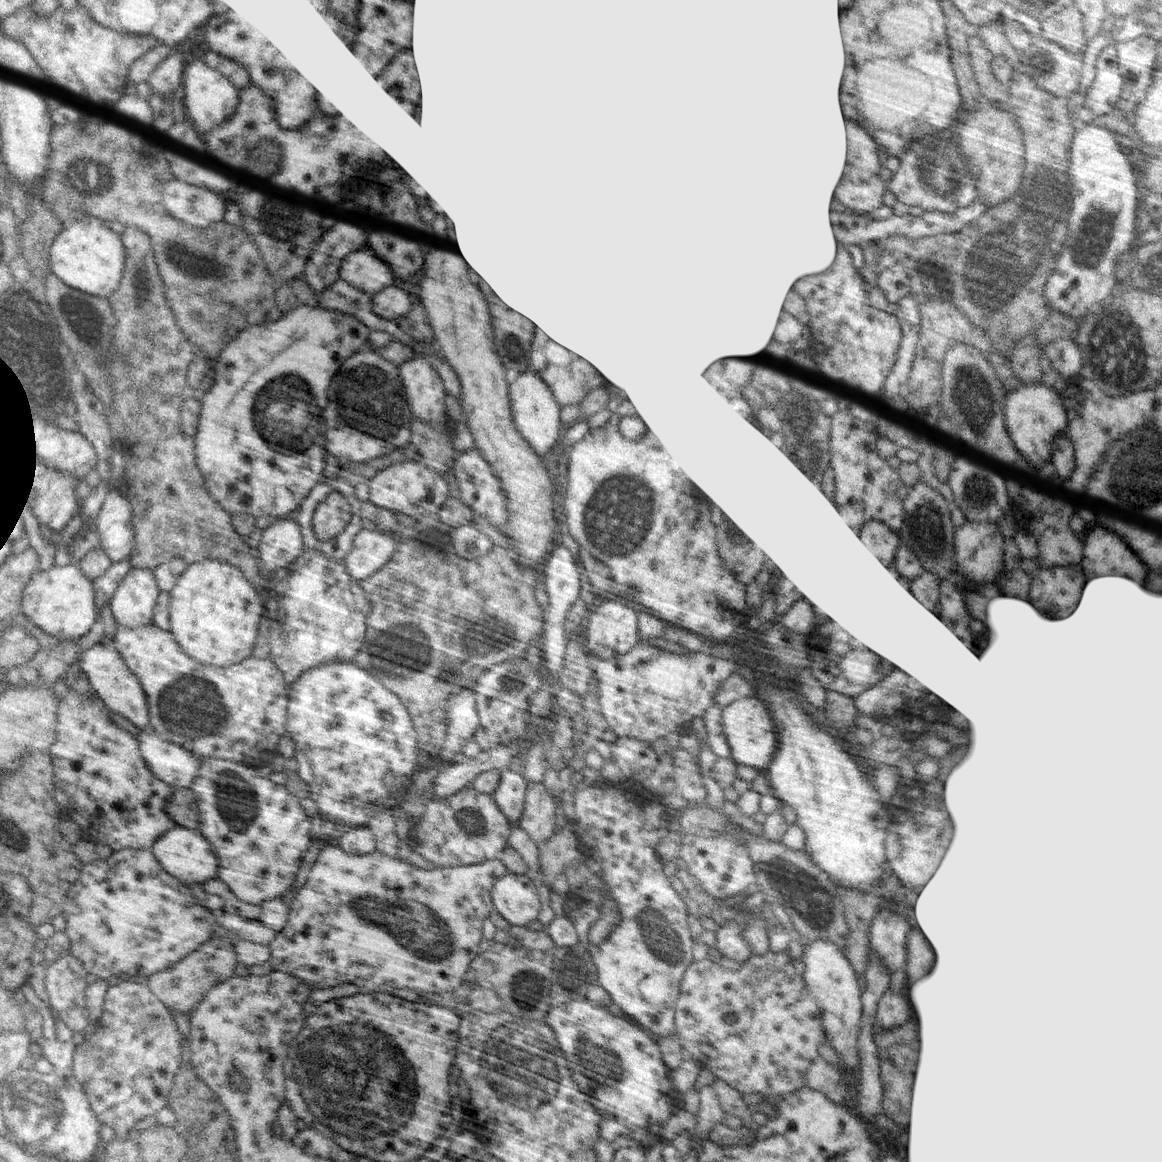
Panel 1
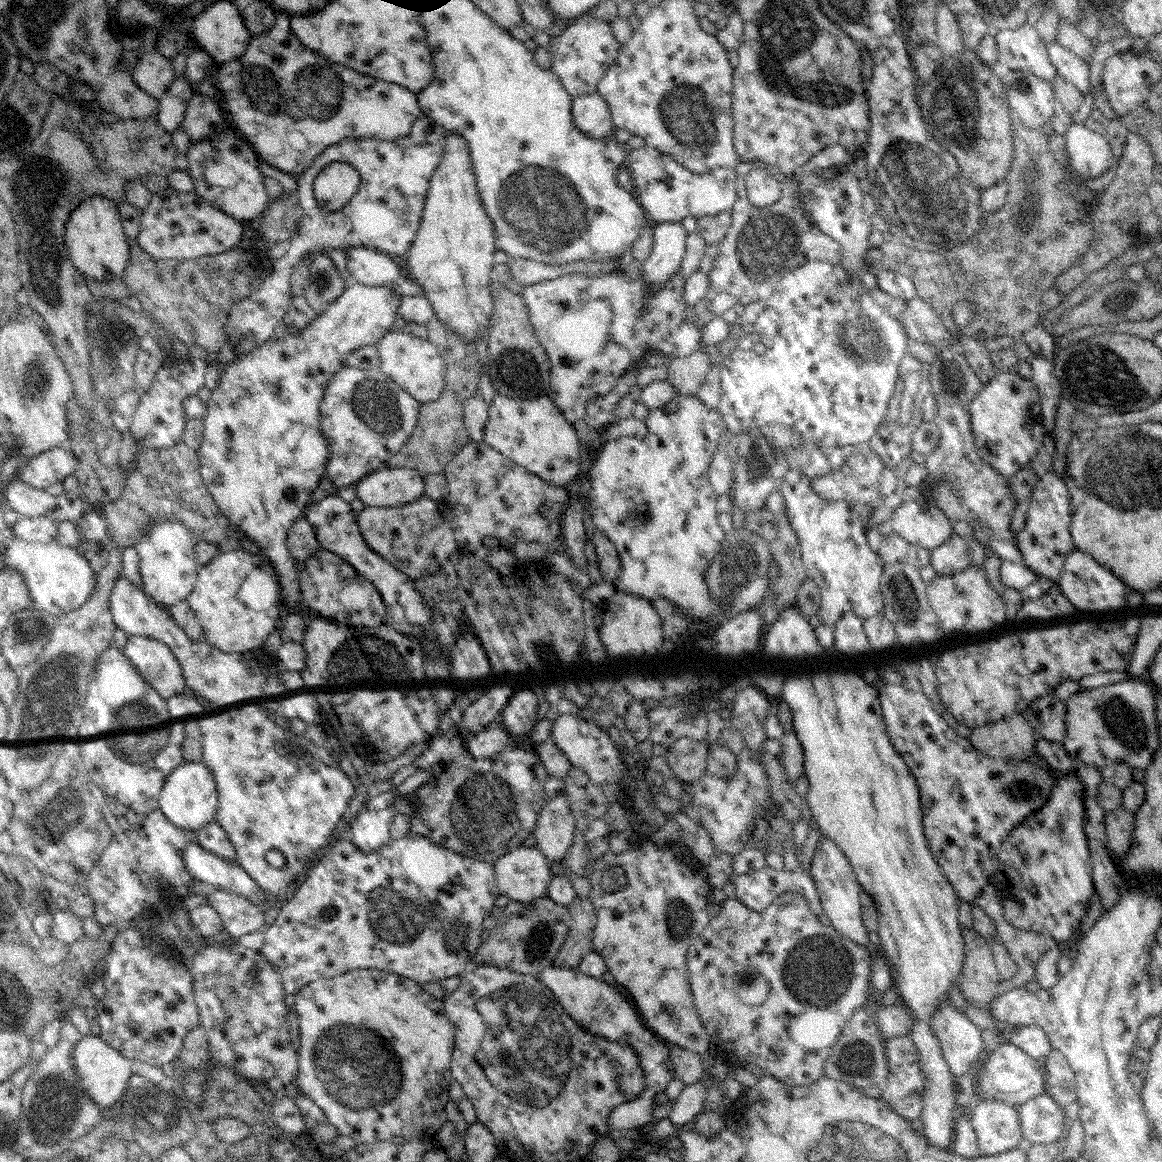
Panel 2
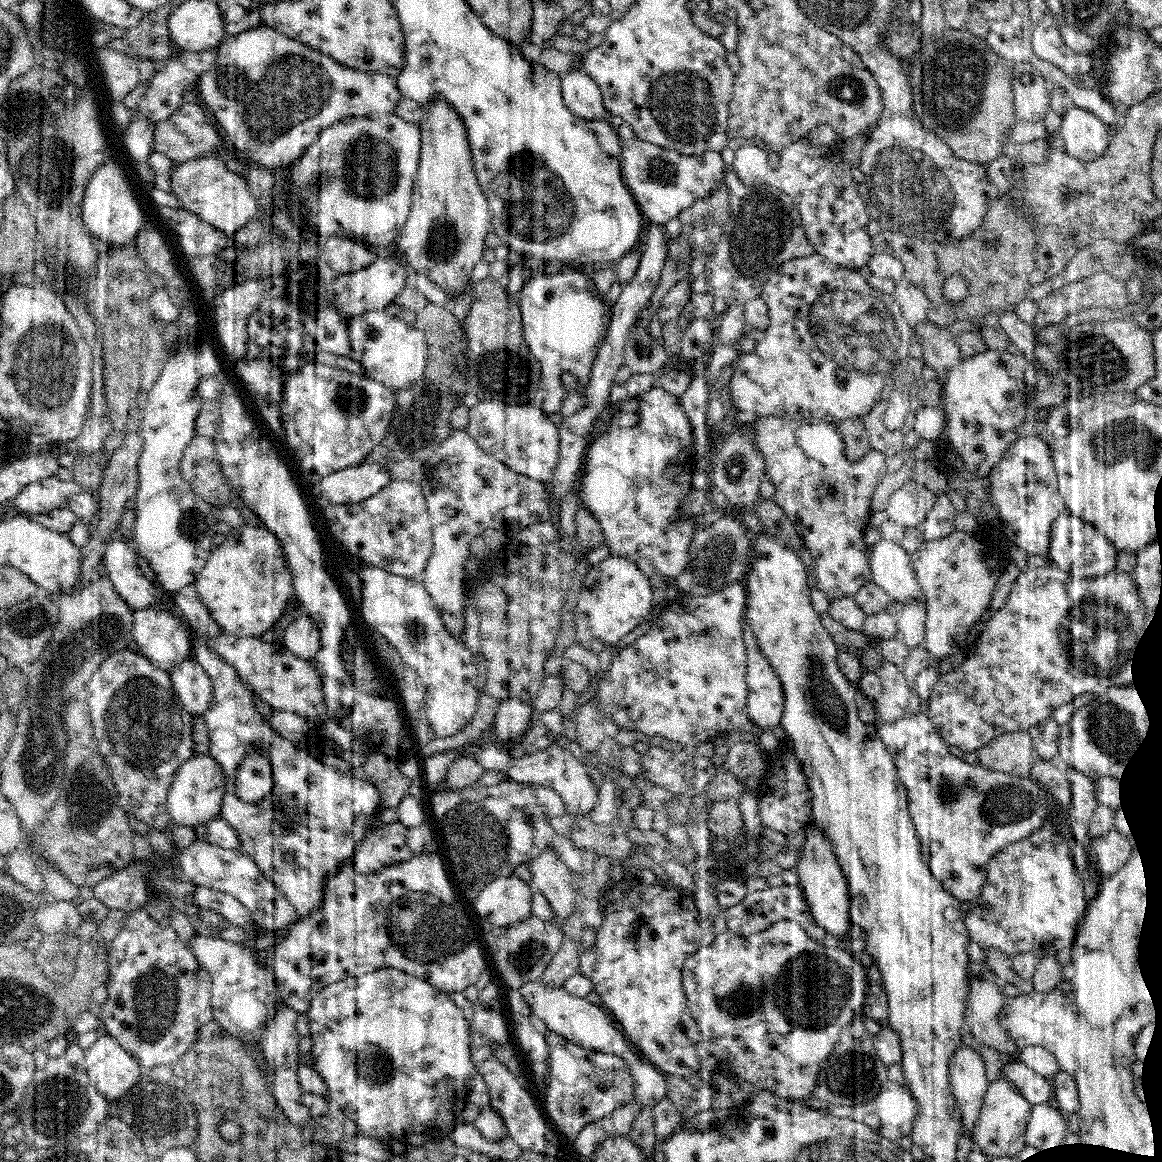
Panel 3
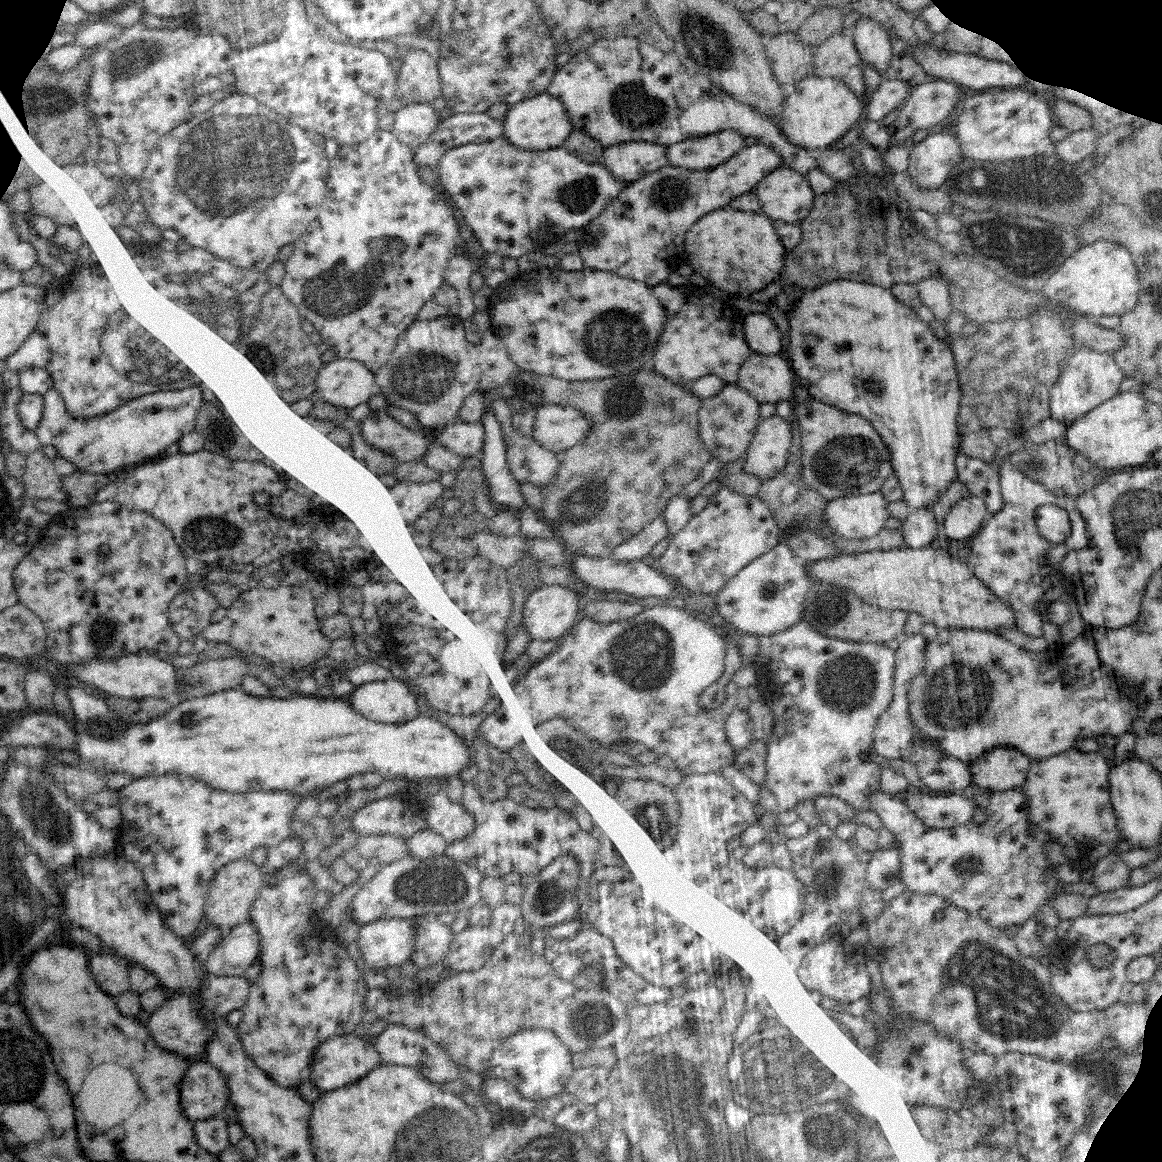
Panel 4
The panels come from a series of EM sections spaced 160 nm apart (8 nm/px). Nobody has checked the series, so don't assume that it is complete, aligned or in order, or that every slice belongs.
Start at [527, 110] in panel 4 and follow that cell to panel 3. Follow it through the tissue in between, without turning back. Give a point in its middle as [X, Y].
[196, 797]

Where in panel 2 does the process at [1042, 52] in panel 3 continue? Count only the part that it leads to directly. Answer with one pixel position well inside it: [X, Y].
[1073, 69]

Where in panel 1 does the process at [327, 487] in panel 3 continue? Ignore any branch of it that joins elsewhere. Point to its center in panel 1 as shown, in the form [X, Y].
[409, 487]

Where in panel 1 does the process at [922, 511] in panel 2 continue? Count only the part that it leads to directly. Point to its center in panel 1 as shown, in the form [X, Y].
[978, 488]

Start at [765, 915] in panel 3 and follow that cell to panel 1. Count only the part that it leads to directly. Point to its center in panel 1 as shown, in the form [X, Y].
[730, 943]

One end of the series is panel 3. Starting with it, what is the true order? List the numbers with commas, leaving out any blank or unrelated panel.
3, 2, 4, 1

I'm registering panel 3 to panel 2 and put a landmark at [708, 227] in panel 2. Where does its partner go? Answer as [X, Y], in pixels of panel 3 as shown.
[704, 221]

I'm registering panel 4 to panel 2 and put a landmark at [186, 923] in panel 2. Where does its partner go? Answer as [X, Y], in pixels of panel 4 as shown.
[438, 65]

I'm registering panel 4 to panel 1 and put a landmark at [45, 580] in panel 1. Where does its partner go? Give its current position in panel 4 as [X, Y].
[830, 115]

